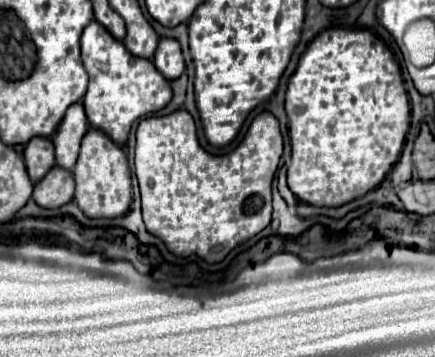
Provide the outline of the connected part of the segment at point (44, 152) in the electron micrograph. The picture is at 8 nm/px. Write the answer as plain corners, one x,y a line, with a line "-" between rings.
33,137
23,151
27,173
33,183
45,177
45,173
55,165
55,153
53,143
47,137

